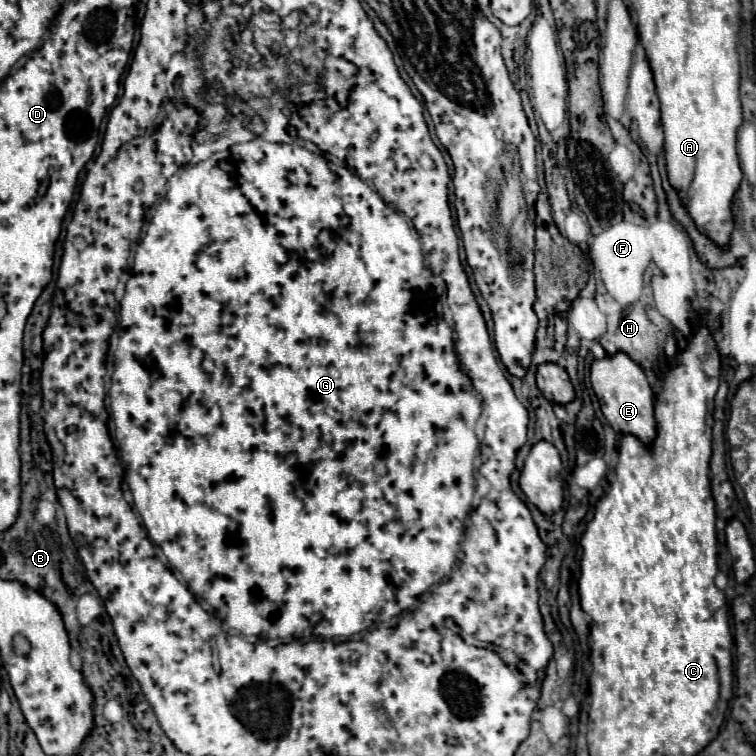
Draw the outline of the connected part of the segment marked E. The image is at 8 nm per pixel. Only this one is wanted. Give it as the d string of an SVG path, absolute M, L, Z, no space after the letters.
M614 353L592 363L590 381L600 401L606 421L616 433L634 433L640 441L650 443L654 439L654 391L642 371L642 367L626 353Z

